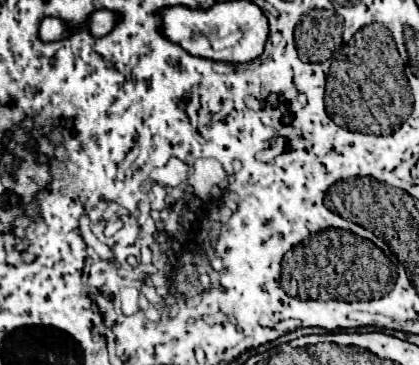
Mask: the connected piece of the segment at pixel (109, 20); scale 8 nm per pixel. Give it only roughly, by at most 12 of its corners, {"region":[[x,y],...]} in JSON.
{"region":[[109,10],[93,12],[91,32],[103,36],[113,28],[117,16]]}

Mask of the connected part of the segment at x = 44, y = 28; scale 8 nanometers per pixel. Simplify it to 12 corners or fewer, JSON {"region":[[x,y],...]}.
{"region":[[45,18],[39,34],[45,42],[67,36],[67,26],[59,18]]}

